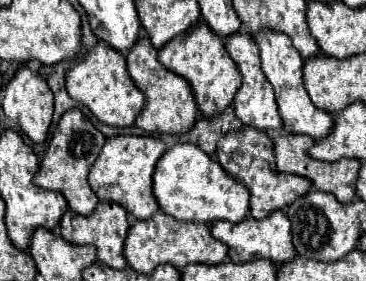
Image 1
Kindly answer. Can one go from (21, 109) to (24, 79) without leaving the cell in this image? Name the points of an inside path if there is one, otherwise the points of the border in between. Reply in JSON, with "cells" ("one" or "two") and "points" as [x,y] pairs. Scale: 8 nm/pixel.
{"cells":"one","points":[[23,107],[16,85]]}

